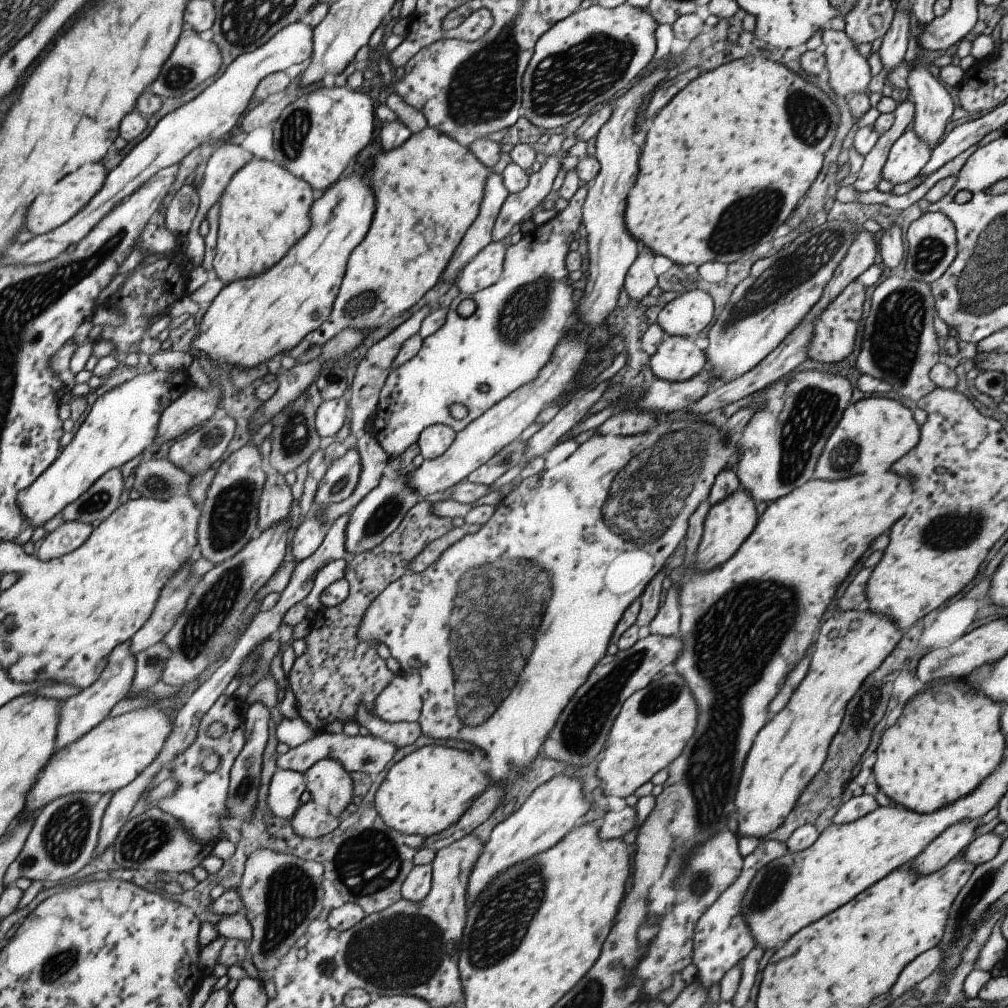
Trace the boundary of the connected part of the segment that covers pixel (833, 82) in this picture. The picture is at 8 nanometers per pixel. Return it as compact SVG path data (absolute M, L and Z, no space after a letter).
M823 28L821 40L830 94L846 98L849 94L867 92L871 78L867 58L859 54L857 46L847 38L844 30Z

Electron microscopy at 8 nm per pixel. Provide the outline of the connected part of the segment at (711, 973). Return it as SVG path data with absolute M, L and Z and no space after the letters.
M775 839L761 840L757 848L743 857L741 872L737 876L737 880L731 883L729 888L725 888L723 892L715 899L715 902L697 920L695 928L693 928L693 950L691 950L691 964L695 966L695 977L699 980L699 984L708 990L717 984L723 974L732 966L735 966L739 960L754 947L755 942L749 934L749 928L745 926L743 918L741 918L741 898L751 882L751 878L755 876L755 872L763 866L767 866L771 860L777 860L779 856L787 854L785 844Z

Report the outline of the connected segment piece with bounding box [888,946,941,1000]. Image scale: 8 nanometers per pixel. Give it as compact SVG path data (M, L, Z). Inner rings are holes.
M939 946L931 947L916 956L905 968L901 970L895 984L888 990L891 1000L905 994L907 990L912 991L918 982L927 978L941 962L941 950Z

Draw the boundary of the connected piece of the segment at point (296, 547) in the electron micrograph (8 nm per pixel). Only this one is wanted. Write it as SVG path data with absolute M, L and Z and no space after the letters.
M303 518L295 528L291 540L291 554L295 562L311 556L318 549L323 538L323 522L317 518Z

